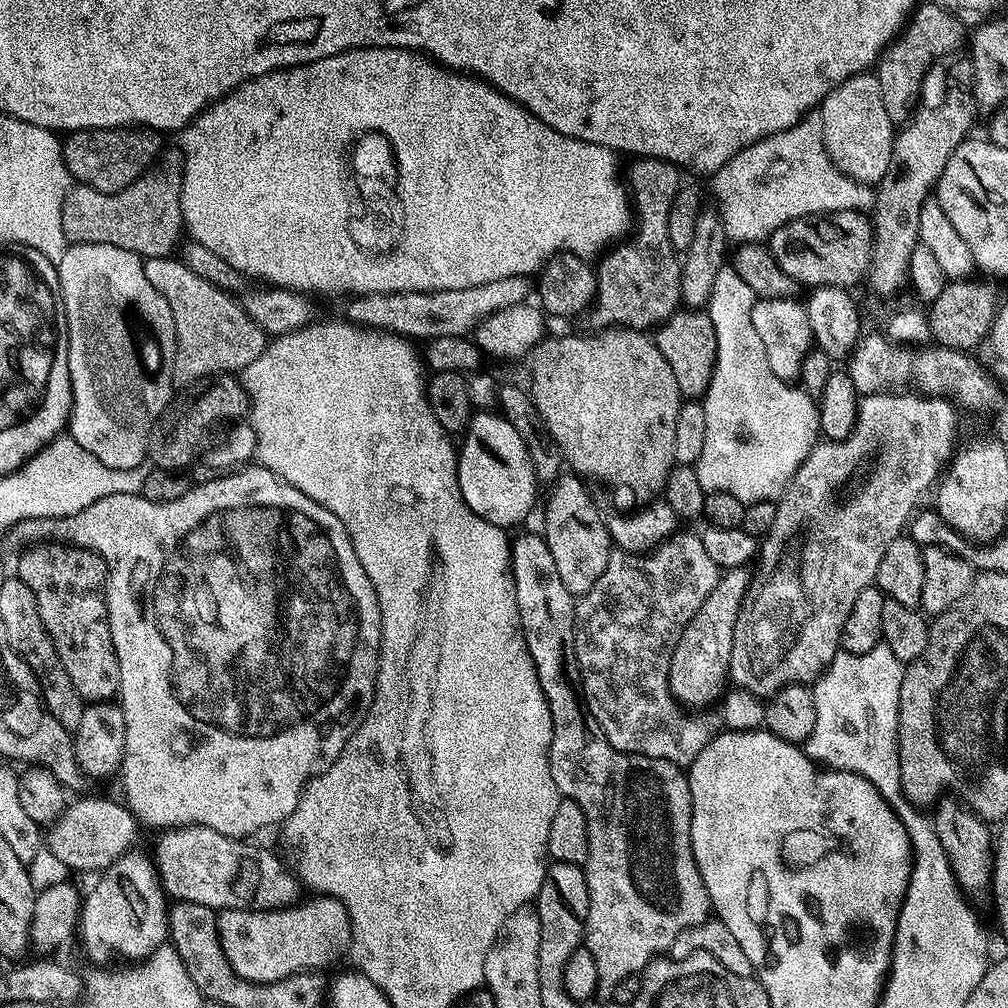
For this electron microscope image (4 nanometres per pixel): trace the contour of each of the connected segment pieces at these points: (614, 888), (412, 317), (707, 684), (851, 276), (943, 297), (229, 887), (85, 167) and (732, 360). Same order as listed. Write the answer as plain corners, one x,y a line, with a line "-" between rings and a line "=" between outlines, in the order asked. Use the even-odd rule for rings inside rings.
539,531
524,532
520,537
513,539
510,544
512,550
512,581
514,588
511,590
516,596
518,604
518,628
524,633
526,646
530,650
532,664
538,674
540,683
540,694
546,698
548,703
548,715
550,717
550,750
548,751
548,775
551,783
558,786
561,797
578,802
582,806
582,814
586,814
586,830
588,831
588,858
584,861
582,867
584,870
584,881
588,883
588,913
584,919
584,942
583,947
594,954
598,962
598,989
601,993
615,993
616,988
628,976
635,976
643,973
644,969
657,959
667,948
671,949
676,940
688,928
693,928
703,924
710,916
710,901
708,891
700,877
700,871
696,865
696,859
692,853
692,839
690,838
690,822
692,821
692,799
690,798
690,786
685,769
678,764
671,764
669,760
662,758
650,758
649,756
639,756
633,752
623,752
614,746
606,738
602,726
591,714
587,707
582,703
578,695
578,676
574,671
576,663
576,605
571,592
562,586
562,578
558,578
558,566
554,566
554,554
550,554
550,546
546,546
543,535
=
498,276
482,286
470,286
466,290
442,290
441,292
392,292
382,294
372,294
370,296
357,296
349,299
348,304
342,313
345,321
357,326
363,326
368,330
379,330
380,332
390,332
413,341
427,342
434,338
443,336
467,337
475,333
480,323
502,310
510,310
512,306
518,306
529,299
528,296
534,292
534,284
527,276
=
747,567
727,569
714,590
710,590
706,602
702,602
698,614
694,614
694,618
684,628
668,671
668,685
681,705
692,710
704,710
721,699
728,680
734,626
738,622
740,607
744,605
744,595
748,592
751,580
752,572
=
845,210
831,214
810,216
803,220
792,220
784,224
770,237
770,247
780,268
786,274
797,280
799,285
804,286
834,286
835,288
855,289
855,284
860,279
867,277
874,255
874,228
869,217
856,210
=
953,279
948,282
927,309
928,331
937,345
957,348
959,352
968,354
979,349
988,337
996,317
998,299
996,300
996,292
990,285
974,279
=
187,824
184,828
169,828
161,831
156,840
156,856
154,867
156,875
165,893
173,901
198,902
213,910
225,908
284,908
287,904
295,904
301,899
302,884
291,871
284,869
284,864
268,848
259,848
244,838
218,834
218,830
210,830
206,826
=
90,128
73,132
63,141
62,164
70,175
85,188
99,192
121,192
136,183
156,160
157,137
148,130
=
731,266
718,270
712,297
706,305
710,322
714,322
716,365
708,391
702,397
706,414
706,442
702,442
702,454
694,465
704,493
734,494
734,498
738,498
746,506
783,496
798,466
802,466
802,462
811,454
822,436
817,401
803,387
778,378
778,374
770,370
762,338
758,338
758,330
754,330
752,321
752,311
757,299
756,292
750,290
750,286

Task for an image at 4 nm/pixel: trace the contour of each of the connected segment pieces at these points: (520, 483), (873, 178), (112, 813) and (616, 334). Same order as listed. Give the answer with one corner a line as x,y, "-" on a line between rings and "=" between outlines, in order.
480,410
468,421
458,444
456,469
458,486
466,506
478,518
505,530
512,530
532,512
538,481
526,442
510,422
492,410
=
871,71
859,72
842,82
818,108
824,130
824,145
832,163
850,180
879,185
892,164
894,122
882,102
880,78
=
81,795
65,807
64,813
47,829
46,847
73,873
99,874
119,856
125,855
136,840
138,821
119,799
103,800
100,796
=
606,328
595,334
583,334
584,336
552,336
540,341
534,349
536,361
532,364
532,384
530,383
530,395
538,414
544,423
544,429
548,431
552,441
560,448
560,454
564,457
567,467
575,475
581,478
593,476
601,480
612,491
612,500
620,510
635,510
659,497
664,490
664,483
668,481
668,473
676,464
674,454
674,430
678,426
678,414
682,397
678,390
678,382
674,382
674,370
670,370
670,362
662,358
655,339
651,335
635,328

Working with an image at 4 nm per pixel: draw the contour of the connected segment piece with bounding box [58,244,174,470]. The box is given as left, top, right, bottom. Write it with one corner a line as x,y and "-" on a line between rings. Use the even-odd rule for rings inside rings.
74,244
65,247
62,258
58,261
58,271
60,273
60,297
64,303
64,317
68,323
68,369
70,370
70,382
72,383
72,415
68,418
67,431
76,439
78,446
82,446
82,450
94,454
94,458
98,458
98,462
102,462
102,466
114,470
130,470
134,466
145,463
148,454
148,439
151,436
152,428
155,426
156,420
167,410
174,399
174,382
166,382
166,380
90,380
90,358
86,358
86,340
90,338
90,322
96,322
96,314
94,314
96,296
94,296
94,292
118,292
118,288
148,288
151,284
150,280
146,278
144,260
130,250
122,250
122,246

